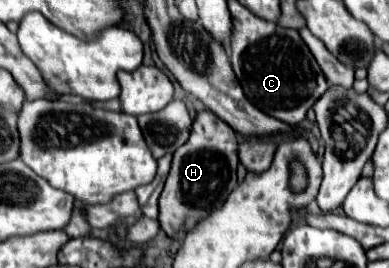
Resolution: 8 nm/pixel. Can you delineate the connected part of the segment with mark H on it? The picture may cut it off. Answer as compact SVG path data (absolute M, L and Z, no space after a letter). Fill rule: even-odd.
M200 110L194 118L186 144L174 152L172 168L160 196L160 226L170 238L184 238L190 228L210 212L220 208L236 188L238 134L210 110Z

